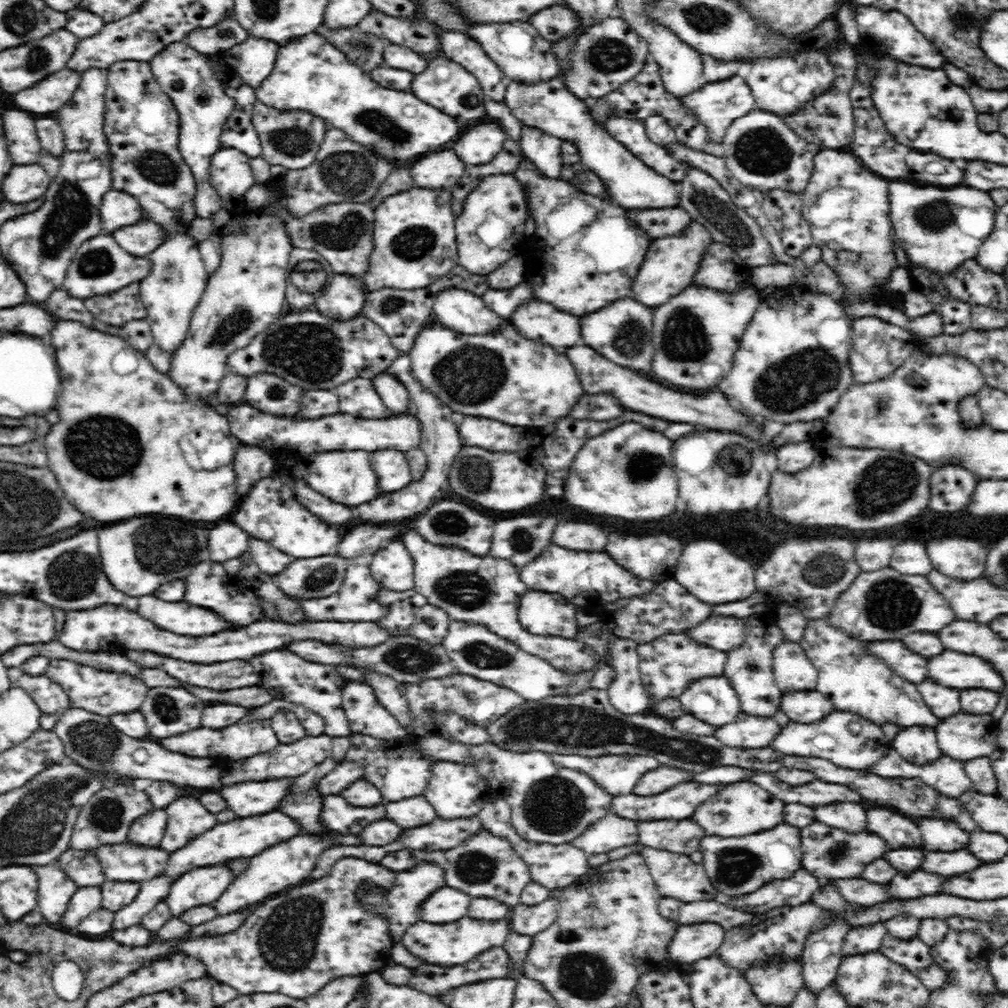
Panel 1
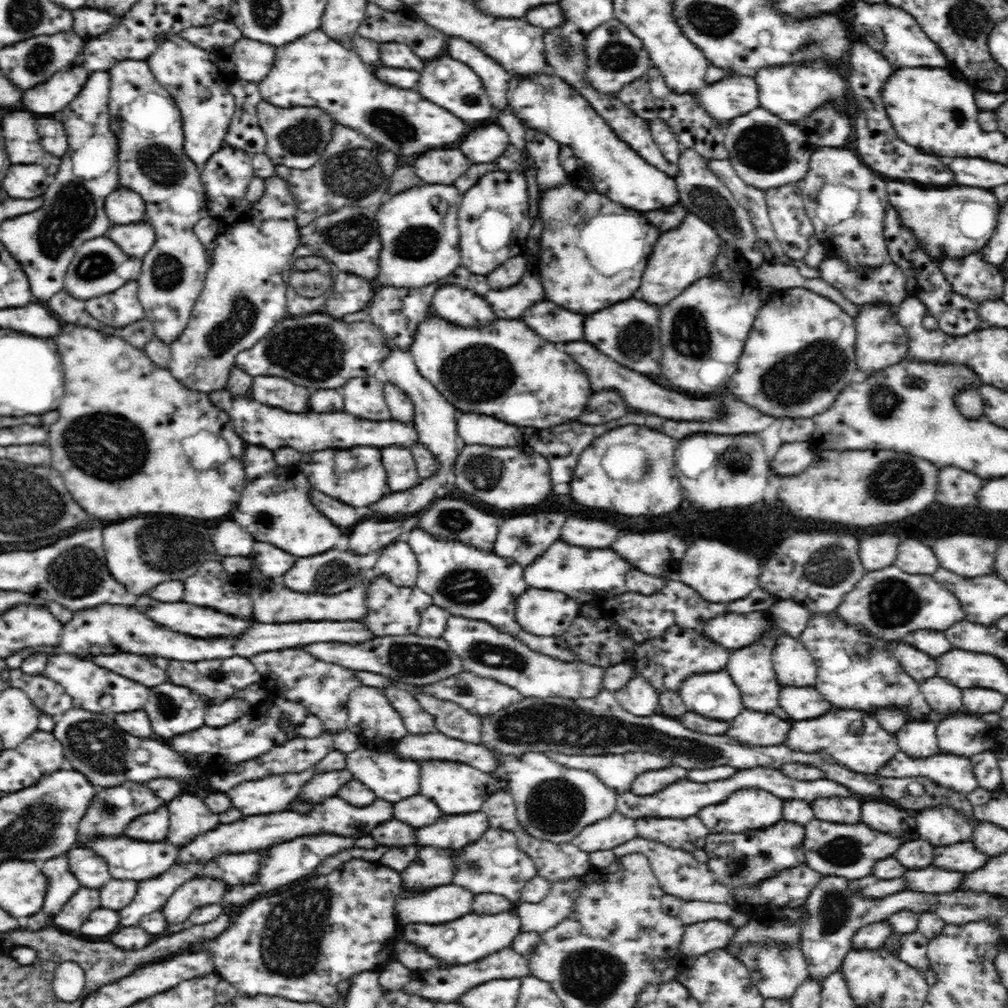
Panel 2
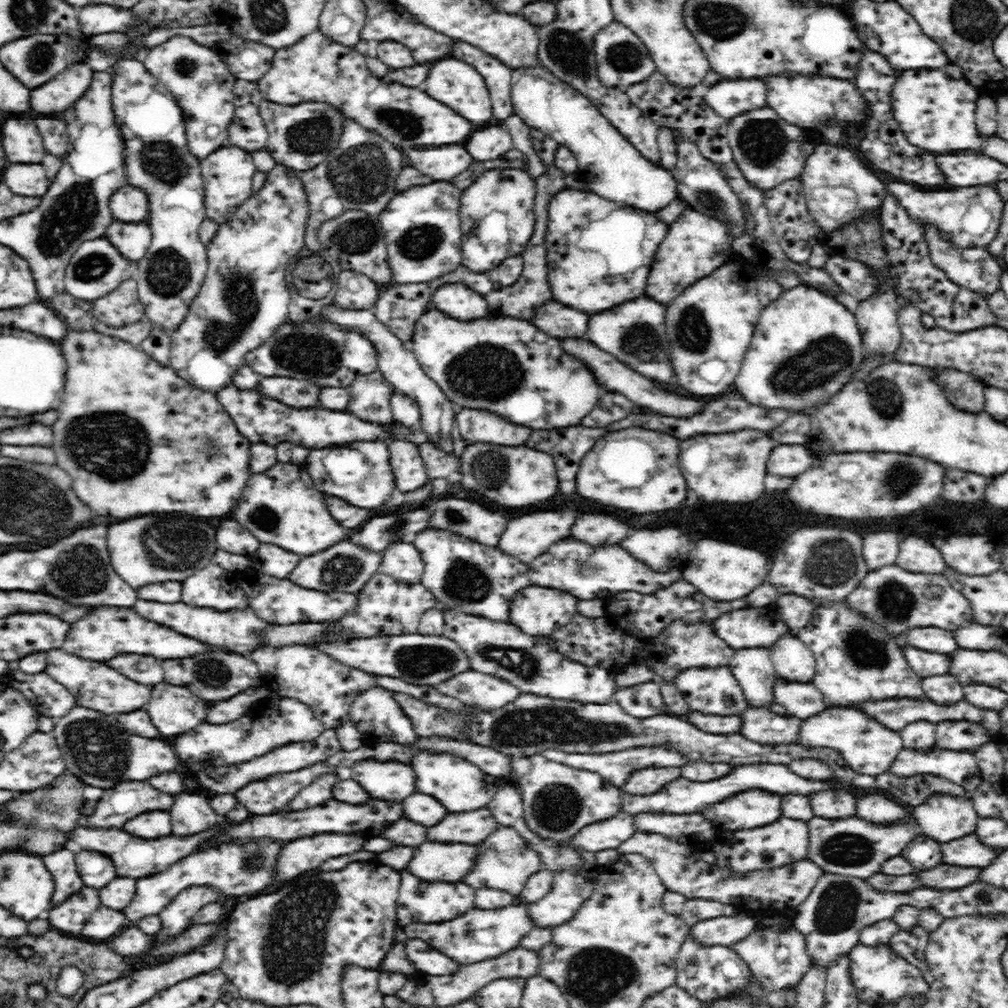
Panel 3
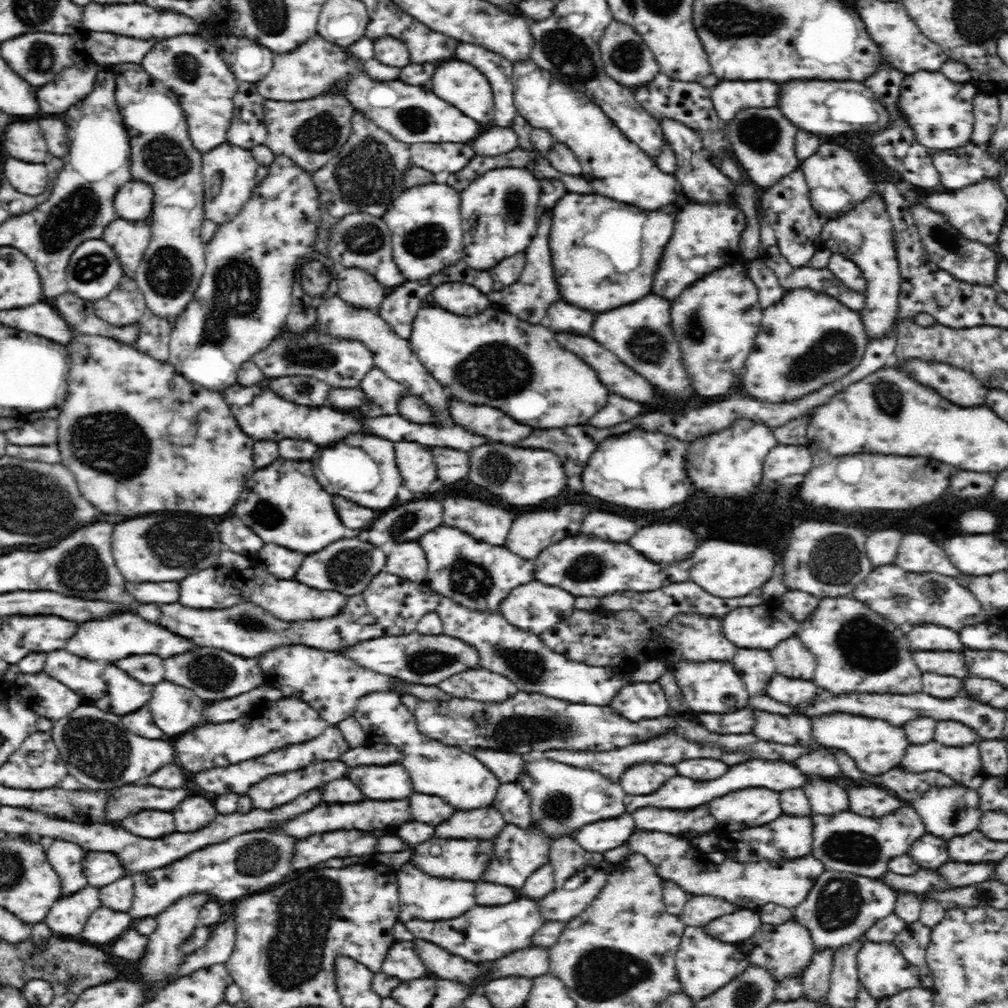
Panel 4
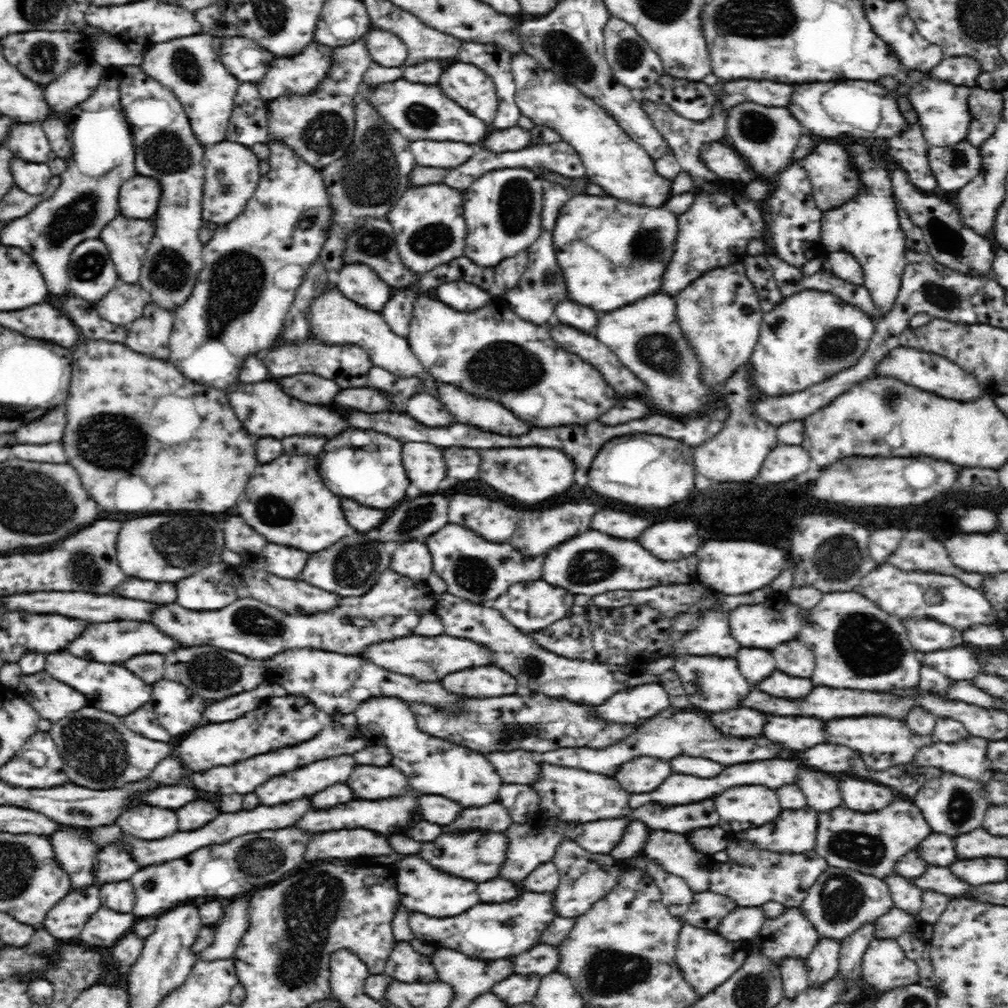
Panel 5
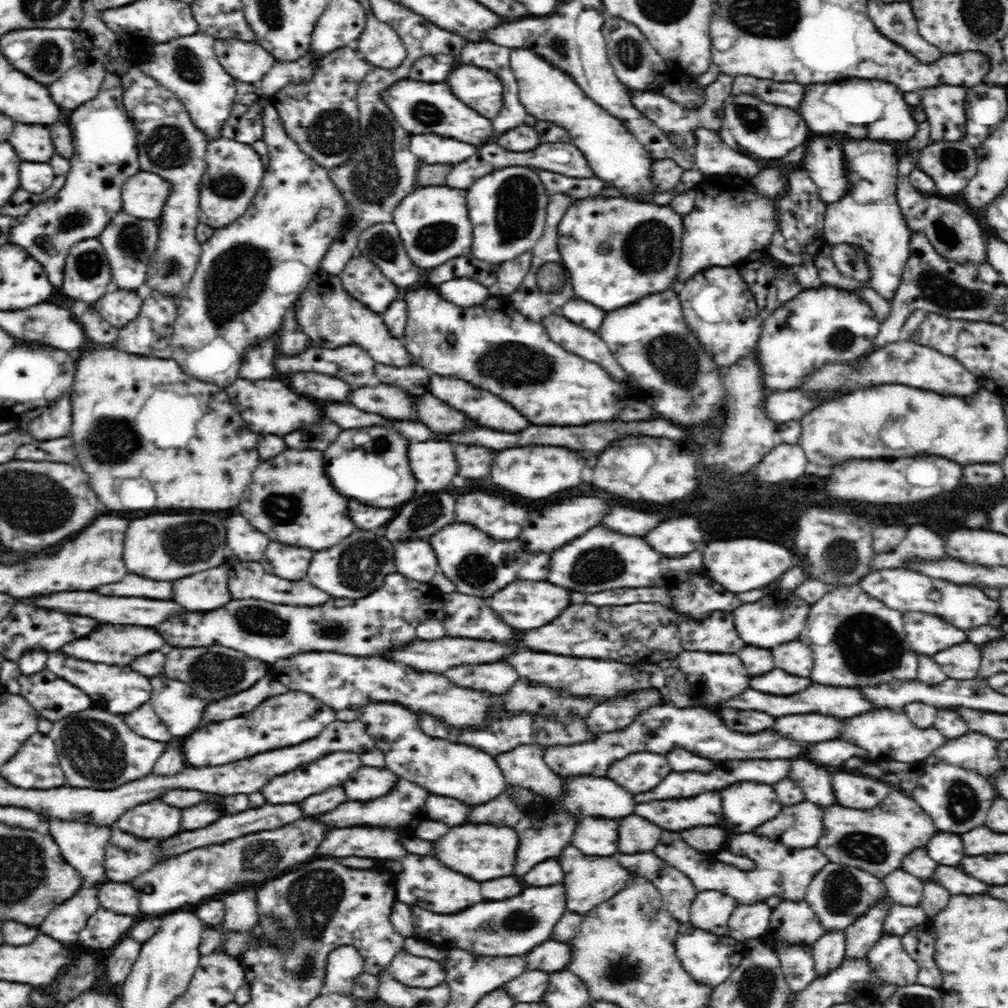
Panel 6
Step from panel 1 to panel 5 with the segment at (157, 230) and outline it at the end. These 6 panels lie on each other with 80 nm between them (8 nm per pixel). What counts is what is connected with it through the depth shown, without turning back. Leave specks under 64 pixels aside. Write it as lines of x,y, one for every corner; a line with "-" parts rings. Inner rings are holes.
120,214
102,229
99,239
107,246
111,261
116,264
120,281
127,285
138,284
141,267
155,232
151,220
133,219

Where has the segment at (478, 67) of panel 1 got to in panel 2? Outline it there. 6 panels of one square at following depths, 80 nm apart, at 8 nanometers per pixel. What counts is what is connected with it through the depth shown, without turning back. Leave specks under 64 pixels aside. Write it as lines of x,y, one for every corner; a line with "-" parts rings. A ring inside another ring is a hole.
450,38
446,46
448,56
454,60
466,62
484,82
484,88
496,108
507,108
509,106
508,98
509,82
512,75
494,61
493,58
482,53
477,46
471,42
462,42
462,38

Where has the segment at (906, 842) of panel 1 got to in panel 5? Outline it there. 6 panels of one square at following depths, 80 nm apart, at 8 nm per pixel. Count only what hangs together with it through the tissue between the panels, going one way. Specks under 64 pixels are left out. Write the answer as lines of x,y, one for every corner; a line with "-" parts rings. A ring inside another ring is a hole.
842,778
840,792
846,808
861,811
864,814
880,811
882,806
888,806
894,800
894,794
890,788
876,786
872,782
862,782
856,778

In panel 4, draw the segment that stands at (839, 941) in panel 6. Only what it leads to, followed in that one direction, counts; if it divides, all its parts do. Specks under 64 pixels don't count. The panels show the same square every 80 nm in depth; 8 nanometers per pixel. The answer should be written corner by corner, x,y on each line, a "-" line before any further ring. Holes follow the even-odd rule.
828,949
814,953
806,970
800,974
802,981
802,999
808,1001
826,1000
832,970
833,954

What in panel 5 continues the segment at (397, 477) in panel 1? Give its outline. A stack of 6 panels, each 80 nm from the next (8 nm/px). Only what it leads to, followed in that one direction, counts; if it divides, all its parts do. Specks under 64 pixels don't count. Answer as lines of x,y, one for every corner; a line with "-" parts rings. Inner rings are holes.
427,442
401,443
402,465
409,483
420,492
432,492
446,478
448,467
442,447

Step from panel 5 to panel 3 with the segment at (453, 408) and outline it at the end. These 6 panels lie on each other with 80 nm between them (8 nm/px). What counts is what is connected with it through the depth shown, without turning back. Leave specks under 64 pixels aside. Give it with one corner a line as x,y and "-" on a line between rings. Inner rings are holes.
462,408
455,414
456,428
467,442
486,442
498,446
520,446
528,440
530,428
516,426
488,410

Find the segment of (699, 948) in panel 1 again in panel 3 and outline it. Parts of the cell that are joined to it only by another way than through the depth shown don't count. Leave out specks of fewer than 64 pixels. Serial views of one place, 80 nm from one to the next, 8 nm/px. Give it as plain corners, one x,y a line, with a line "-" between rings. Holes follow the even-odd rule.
740,911
738,914
740,916
736,918
720,916
697,922
689,927
688,935
702,947
716,945
730,947
755,932
754,926
760,922
756,917
750,918

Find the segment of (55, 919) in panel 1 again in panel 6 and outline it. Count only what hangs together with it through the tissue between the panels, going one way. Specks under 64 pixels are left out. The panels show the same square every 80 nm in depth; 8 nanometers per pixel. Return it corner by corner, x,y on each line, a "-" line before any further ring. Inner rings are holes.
50,820
50,834
54,834
54,840
58,842
58,846
62,846
62,854
66,854
66,862
70,858
70,862
74,862
78,870
82,870
82,878
86,878
90,886
94,886
96,882
108,882
109,879
104,876
102,860
104,860
104,846
110,838
111,830
96,828
96,826
82,826
78,822

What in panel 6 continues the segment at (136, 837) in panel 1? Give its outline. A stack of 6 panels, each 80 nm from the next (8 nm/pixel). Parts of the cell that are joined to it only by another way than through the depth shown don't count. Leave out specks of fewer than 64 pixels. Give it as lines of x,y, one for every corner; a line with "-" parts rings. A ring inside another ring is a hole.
154,800
154,802
148,802
148,804
142,804
142,806
136,806
132,810
128,810
124,816
118,818
116,826
121,831
126,831
130,834
140,834
143,839
166,839
174,834
178,834
180,830
180,810
178,808
172,808
160,800

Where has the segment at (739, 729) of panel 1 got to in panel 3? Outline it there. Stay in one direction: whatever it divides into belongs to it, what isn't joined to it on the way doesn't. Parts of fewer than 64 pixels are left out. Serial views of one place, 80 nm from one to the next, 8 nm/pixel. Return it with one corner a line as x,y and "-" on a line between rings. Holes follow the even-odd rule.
746,708
742,712
740,734
746,734
752,742
770,744
794,744
800,732
800,718
778,716
766,708

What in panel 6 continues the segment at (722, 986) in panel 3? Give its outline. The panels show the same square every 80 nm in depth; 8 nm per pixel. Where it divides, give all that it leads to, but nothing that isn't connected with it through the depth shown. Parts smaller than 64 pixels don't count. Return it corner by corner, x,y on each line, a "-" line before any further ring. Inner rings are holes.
690,921
681,923
675,940
676,957
694,981
712,988
726,982
747,952
746,944
728,936
720,936
694,926

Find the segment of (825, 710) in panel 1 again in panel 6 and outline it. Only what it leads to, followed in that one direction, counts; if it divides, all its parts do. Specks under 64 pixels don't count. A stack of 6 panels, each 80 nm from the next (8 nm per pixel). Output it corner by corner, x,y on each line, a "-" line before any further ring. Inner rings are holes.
770,670
770,674
764,676
756,676
750,686
766,692
766,694
778,694
778,696
788,696
788,694
796,694
798,690
806,688
810,684
808,678
796,678
786,674
784,670

